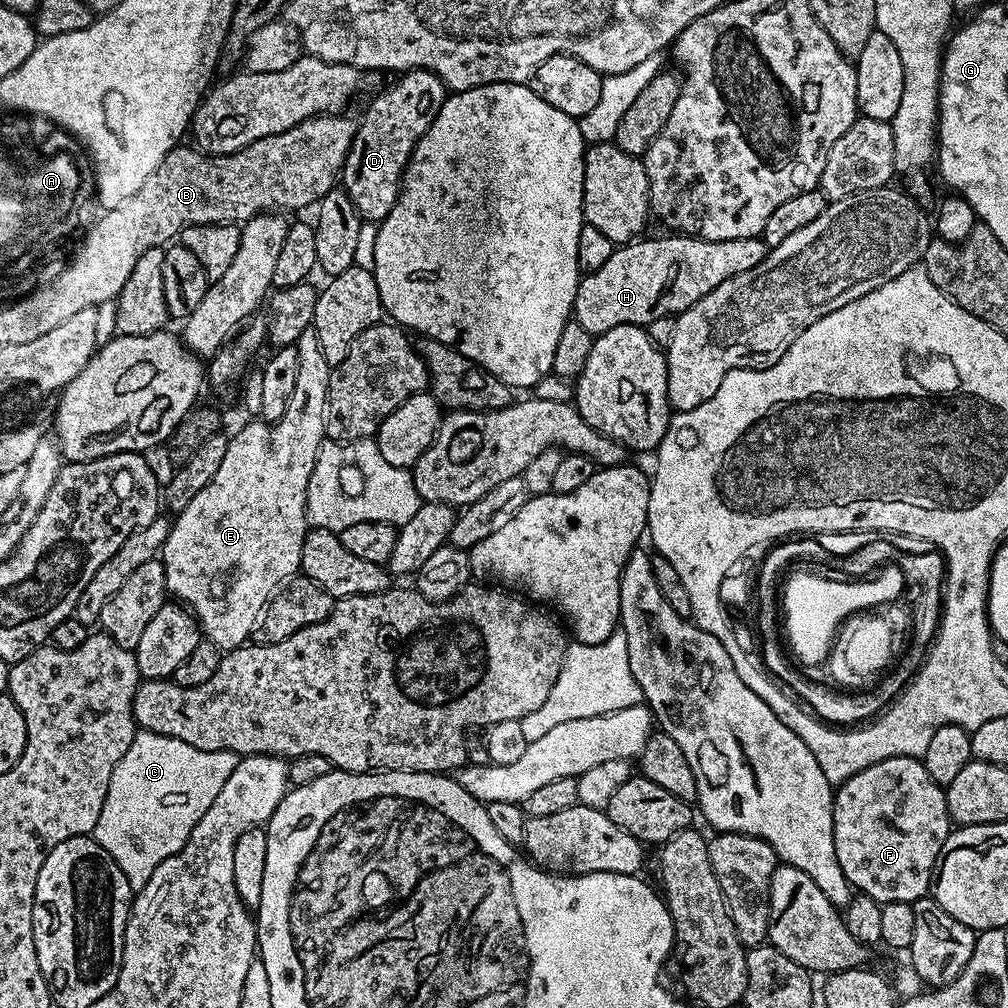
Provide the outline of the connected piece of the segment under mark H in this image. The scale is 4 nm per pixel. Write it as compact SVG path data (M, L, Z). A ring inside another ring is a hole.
M683 234L664 235L668 236L660 236L657 240L640 238L631 244L617 247L603 266L598 266L598 270L587 273L581 279L576 288L572 316L582 326L582 330L591 332L593 337L598 337L606 330L614 330L614 326L623 324L646 326L654 322L654 318L676 316L694 306L694 302L698 302L706 294L710 294L710 290L722 286L722 282L746 270L754 270L754 266L765 260L770 251L760 236L733 240L702 240L698 236Z

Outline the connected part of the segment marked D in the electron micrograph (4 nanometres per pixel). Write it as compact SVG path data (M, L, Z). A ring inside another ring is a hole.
M410 68L399 73L395 79L385 92L375 93L377 96L373 98L372 105L365 110L364 117L359 117L354 142L344 159L344 193L365 221L382 221L390 210L394 210L394 202L404 178L404 167L412 157L414 146L422 134L426 134L450 95L449 89L444 87L436 73L428 72L425 68Z

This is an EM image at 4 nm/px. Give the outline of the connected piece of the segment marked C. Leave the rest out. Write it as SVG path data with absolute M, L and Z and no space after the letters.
M137 731L134 742L130 750L114 766L114 774L110 778L110 790L106 794L106 802L102 806L102 814L98 814L96 831L94 838L114 858L118 870L126 874L126 882L130 882L133 890L139 890L150 882L150 874L166 862L190 838L190 830L198 826L198 818L210 810L210 805L214 803L214 798L218 798L226 778L234 774L234 766L238 766L241 757L234 752L218 750L217 752L207 752L198 750L186 742L182 742L173 736L159 736L153 732Z

